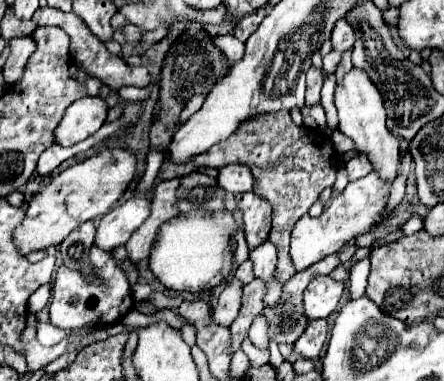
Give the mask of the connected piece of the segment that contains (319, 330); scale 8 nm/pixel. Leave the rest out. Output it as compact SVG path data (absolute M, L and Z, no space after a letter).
M314 320L308 324L308 328L304 330L304 334L298 338L298 342L294 344L294 352L300 354L302 358L308 360L316 360L322 352L324 340L326 340L326 320Z

